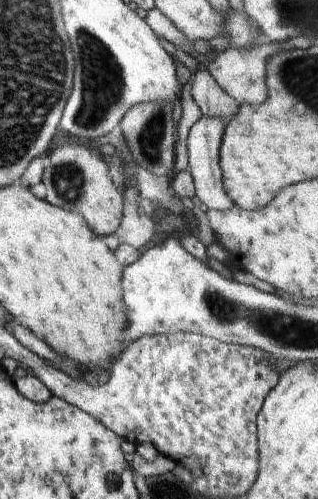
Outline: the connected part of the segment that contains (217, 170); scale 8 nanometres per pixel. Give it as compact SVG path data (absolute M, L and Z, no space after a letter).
M201 117L190 128L187 147L189 173L193 176L195 195L206 204L209 209L227 211L235 204L225 193L223 172L219 165L219 156L225 129L224 119Z

